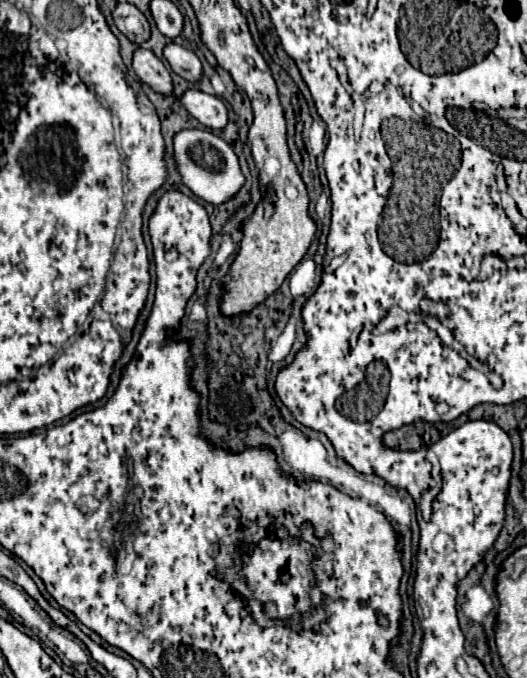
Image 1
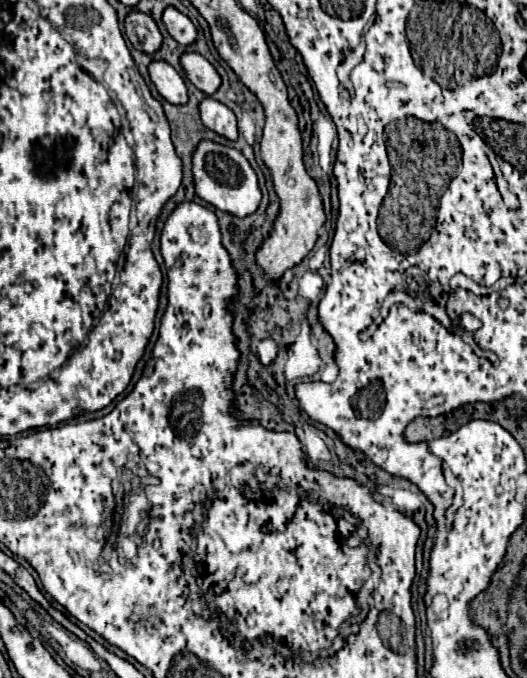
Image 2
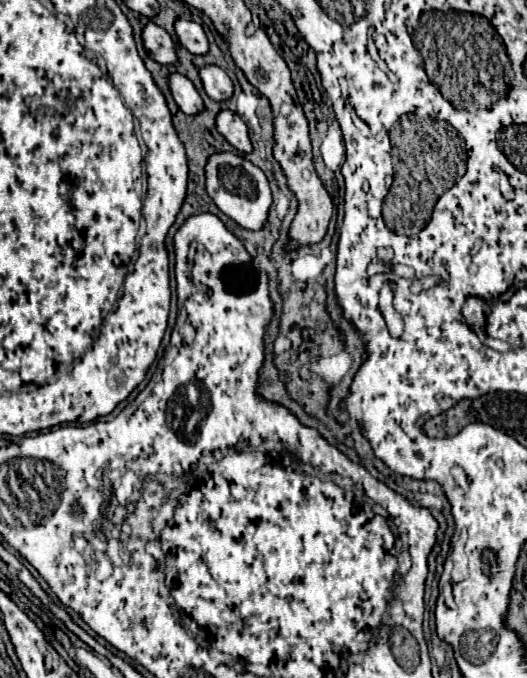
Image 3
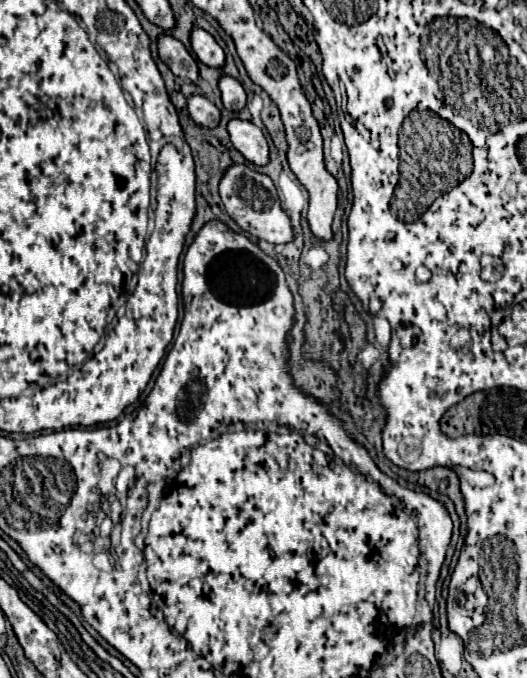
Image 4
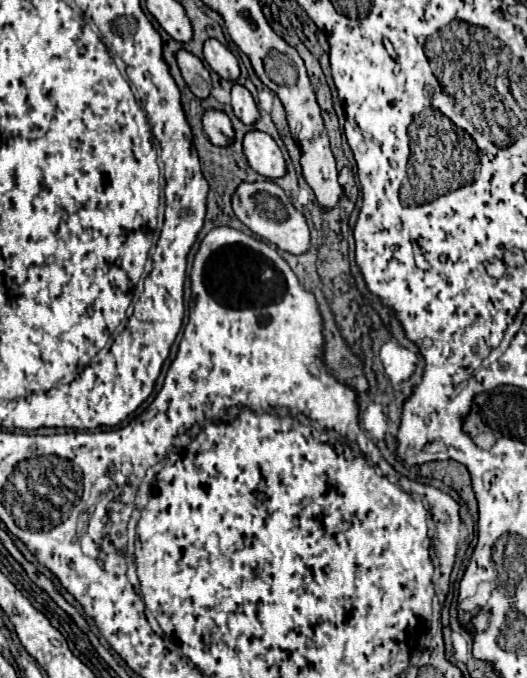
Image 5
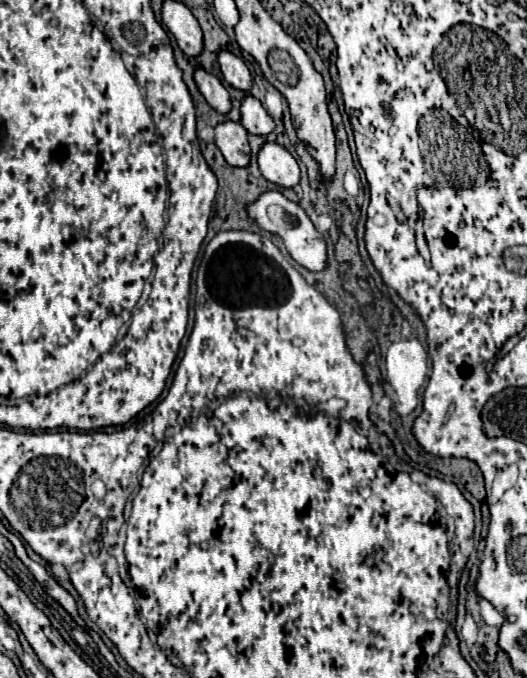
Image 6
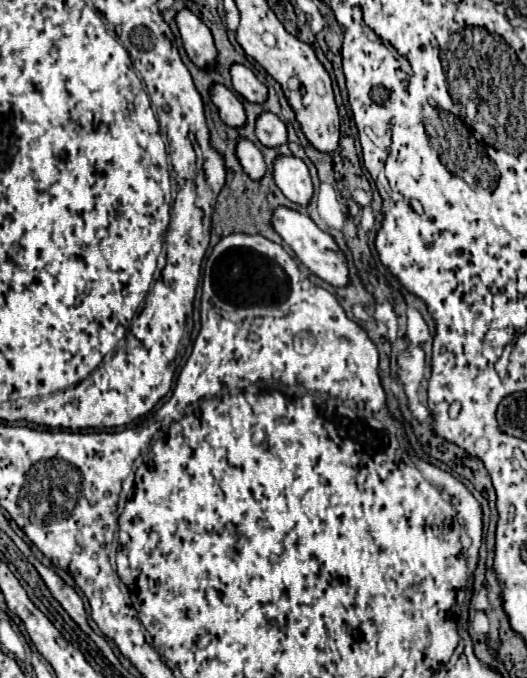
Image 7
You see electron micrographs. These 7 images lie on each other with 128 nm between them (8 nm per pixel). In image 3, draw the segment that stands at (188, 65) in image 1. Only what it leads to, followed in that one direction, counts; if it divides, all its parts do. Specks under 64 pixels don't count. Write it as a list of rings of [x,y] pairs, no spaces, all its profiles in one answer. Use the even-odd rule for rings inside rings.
[[[204,66],[200,70],[200,78],[204,84],[206,94],[216,100],[216,102],[226,102],[234,96],[234,84],[230,80],[230,76],[218,68],[218,66]]]

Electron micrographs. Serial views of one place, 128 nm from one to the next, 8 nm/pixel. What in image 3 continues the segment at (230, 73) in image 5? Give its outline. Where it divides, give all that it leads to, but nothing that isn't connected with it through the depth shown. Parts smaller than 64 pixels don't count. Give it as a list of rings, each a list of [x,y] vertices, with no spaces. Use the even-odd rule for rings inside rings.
[[[176,20],[176,34],[180,38],[180,44],[190,52],[190,54],[196,54],[196,56],[204,56],[208,54],[208,38],[202,30],[200,24],[192,22],[192,20]]]

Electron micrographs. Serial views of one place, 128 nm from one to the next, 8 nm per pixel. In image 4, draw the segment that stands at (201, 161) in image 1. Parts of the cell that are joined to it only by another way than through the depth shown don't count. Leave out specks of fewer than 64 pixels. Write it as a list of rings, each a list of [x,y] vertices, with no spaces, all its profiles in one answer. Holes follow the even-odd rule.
[[[244,164],[228,168],[224,178],[220,180],[220,198],[226,206],[228,216],[232,220],[236,220],[236,224],[242,230],[250,232],[252,236],[266,240],[270,244],[286,244],[286,242],[294,240],[292,222],[280,206],[280,198],[278,198],[278,190],[276,190],[274,182],[266,174],[254,172]]]

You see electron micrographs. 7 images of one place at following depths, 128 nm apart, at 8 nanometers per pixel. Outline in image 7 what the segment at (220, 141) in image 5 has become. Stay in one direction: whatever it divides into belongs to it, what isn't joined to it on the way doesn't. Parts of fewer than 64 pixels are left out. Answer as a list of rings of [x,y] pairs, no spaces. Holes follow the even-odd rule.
[[[240,140],[236,154],[240,158],[240,164],[244,168],[244,172],[252,178],[252,180],[262,180],[266,174],[266,162],[262,152],[248,140]]]

